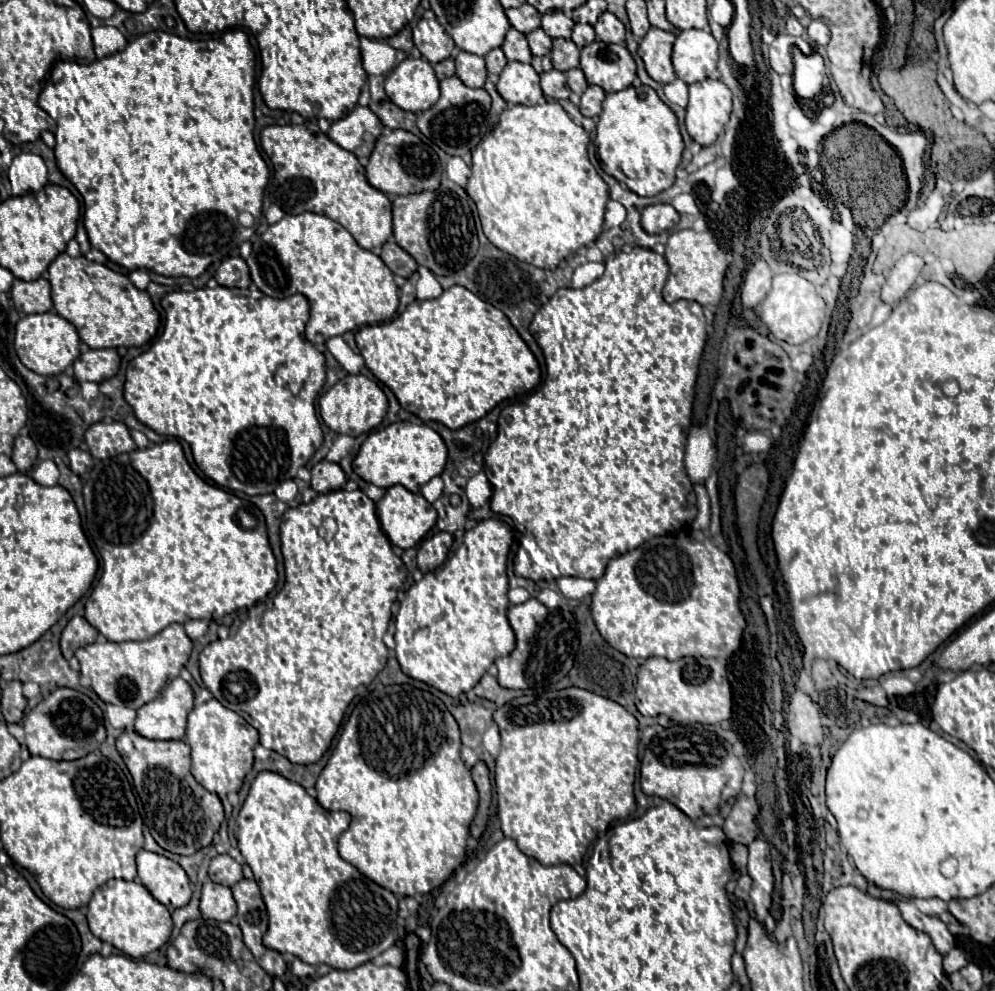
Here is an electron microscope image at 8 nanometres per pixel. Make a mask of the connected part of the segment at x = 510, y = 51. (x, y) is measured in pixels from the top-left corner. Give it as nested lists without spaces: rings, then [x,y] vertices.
[[[511,28],[505,36],[503,42],[503,52],[507,56],[507,60],[517,60],[517,62],[531,62],[531,50],[527,46],[527,38],[523,32]]]

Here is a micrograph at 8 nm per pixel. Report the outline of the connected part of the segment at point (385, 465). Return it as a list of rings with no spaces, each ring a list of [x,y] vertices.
[[[395,422],[387,428],[377,428],[367,436],[353,462],[353,468],[369,484],[381,488],[401,484],[411,492],[419,492],[433,476],[443,472],[445,462],[447,446],[433,428],[413,422]]]

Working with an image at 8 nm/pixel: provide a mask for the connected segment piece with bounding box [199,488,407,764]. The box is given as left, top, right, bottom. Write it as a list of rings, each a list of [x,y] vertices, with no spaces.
[[[359,488],[351,490],[351,492],[335,490],[329,494],[317,494],[309,504],[299,504],[297,508],[289,508],[281,520],[281,550],[283,550],[283,558],[285,558],[285,586],[281,588],[281,592],[274,598],[266,600],[272,601],[272,603],[259,602],[252,606],[248,610],[245,622],[239,626],[239,630],[229,634],[229,638],[215,640],[215,642],[207,644],[199,656],[199,670],[201,670],[201,678],[203,678],[205,686],[211,690],[211,694],[225,708],[237,712],[253,728],[259,730],[259,736],[261,736],[259,742],[265,748],[279,752],[281,756],[289,758],[293,764],[313,764],[331,746],[331,740],[333,740],[333,736],[336,736],[339,724],[343,720],[343,714],[345,714],[349,702],[357,696],[357,690],[369,686],[373,682],[373,678],[387,664],[387,646],[383,642],[383,636],[385,636],[389,620],[391,620],[391,604],[395,602],[397,592],[401,590],[401,586],[405,582],[407,568],[405,568],[403,560],[393,552],[389,538],[381,530],[375,502]]]

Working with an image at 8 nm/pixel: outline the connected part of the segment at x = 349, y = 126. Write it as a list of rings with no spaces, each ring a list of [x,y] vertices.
[[[357,106],[351,114],[333,122],[327,136],[357,158],[363,158],[373,152],[381,132],[383,124],[377,114],[367,106]]]

